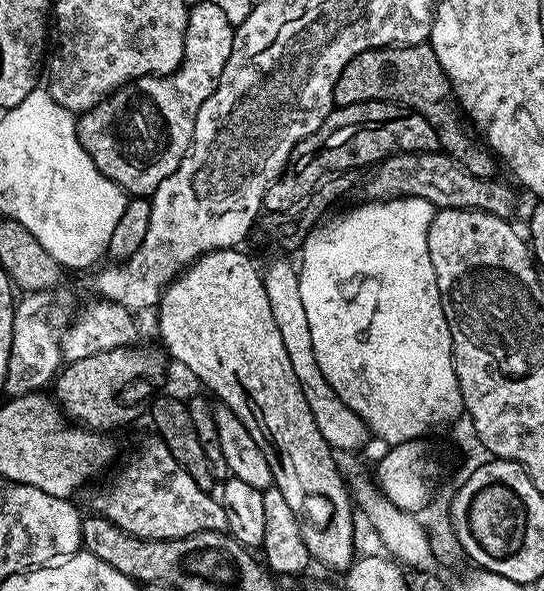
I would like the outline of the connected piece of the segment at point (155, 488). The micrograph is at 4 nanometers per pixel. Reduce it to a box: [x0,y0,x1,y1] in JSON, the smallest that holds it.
[91,435,227,541]

